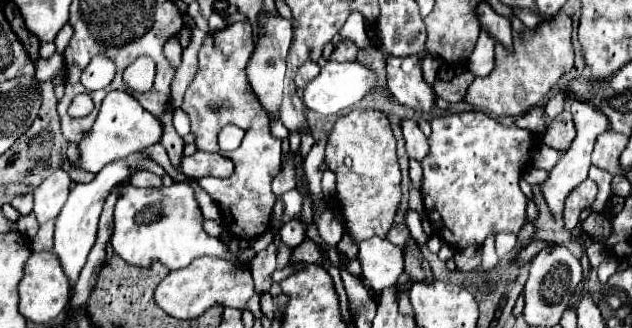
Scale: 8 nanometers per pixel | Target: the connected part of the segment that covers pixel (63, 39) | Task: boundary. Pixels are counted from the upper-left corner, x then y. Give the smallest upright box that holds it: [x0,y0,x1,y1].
[54,22,73,54]

